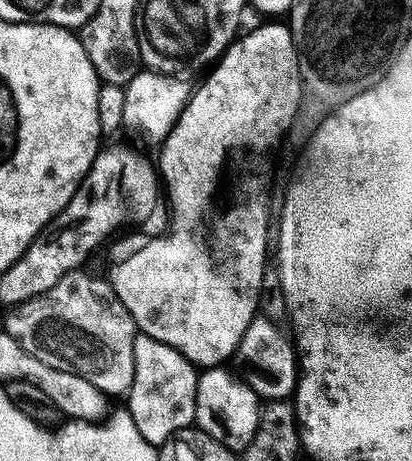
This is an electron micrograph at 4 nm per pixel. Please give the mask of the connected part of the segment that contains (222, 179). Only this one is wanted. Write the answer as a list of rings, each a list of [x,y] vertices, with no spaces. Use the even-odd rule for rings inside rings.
[[[263,21],[260,27],[255,27],[251,32],[240,34],[234,43],[230,43],[226,51],[219,56],[217,62],[206,72],[207,80],[194,92],[190,92],[188,101],[183,106],[171,131],[163,140],[159,151],[159,163],[157,159],[157,171],[161,176],[162,186],[165,188],[165,199],[171,202],[171,232],[160,239],[151,239],[144,247],[139,247],[128,259],[123,259],[109,274],[109,282],[113,293],[129,309],[136,328],[142,334],[153,337],[157,341],[165,341],[177,353],[181,353],[194,363],[196,368],[206,369],[226,364],[227,358],[234,356],[241,345],[241,337],[245,337],[245,329],[254,321],[260,310],[259,294],[261,293],[261,281],[265,269],[269,266],[267,259],[267,230],[273,227],[273,211],[271,215],[271,154],[275,146],[284,142],[285,136],[291,130],[291,122],[299,108],[299,102],[303,96],[303,86],[299,76],[299,62],[297,61],[297,49],[293,45],[291,28],[283,21]]]

